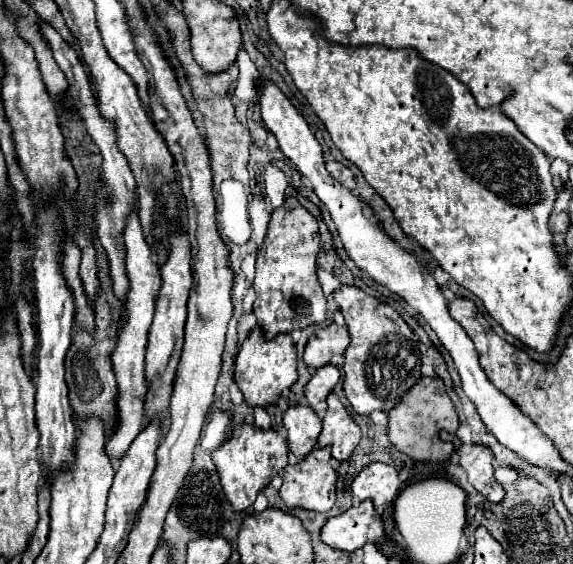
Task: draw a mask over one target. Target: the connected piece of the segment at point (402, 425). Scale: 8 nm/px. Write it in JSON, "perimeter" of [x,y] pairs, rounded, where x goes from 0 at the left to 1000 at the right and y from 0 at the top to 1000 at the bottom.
{"perimeter":[[[735,668],[721,693],[700,707],[686,729],[679,729],[679,778],[693,793],[693,800],[714,807],[721,817],[749,817],[749,821],[777,821],[791,803],[791,789],[766,778],[766,764],[794,768],[801,754],[801,739],[794,718],[787,715],[777,683],[766,668]]]}

